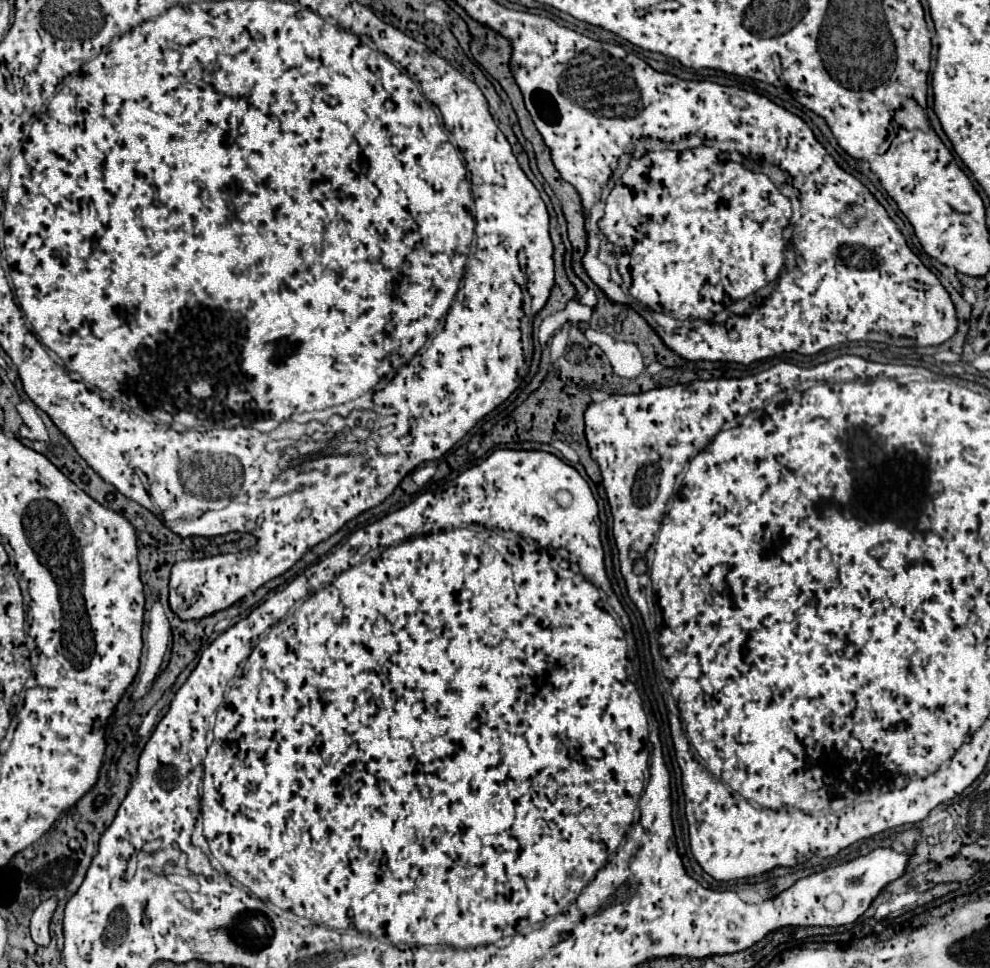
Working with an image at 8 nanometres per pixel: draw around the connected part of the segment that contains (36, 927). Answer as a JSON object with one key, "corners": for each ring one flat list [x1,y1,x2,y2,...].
{"corners":[[47,899,35,909,31,917,31,937,37,945,49,945,49,923,55,909,57,909,55,899]]}

